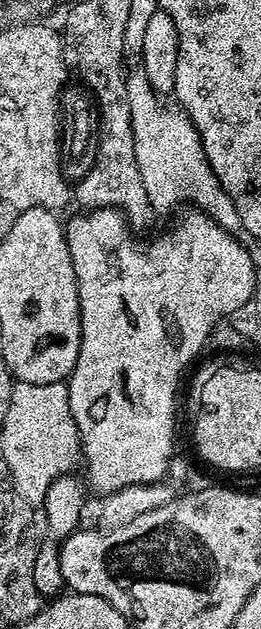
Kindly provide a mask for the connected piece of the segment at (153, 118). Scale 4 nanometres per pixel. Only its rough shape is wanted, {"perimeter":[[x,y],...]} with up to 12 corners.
{"perimeter":[[127,78],[137,167],[157,211],[182,201],[222,229],[233,199],[178,104]]}

